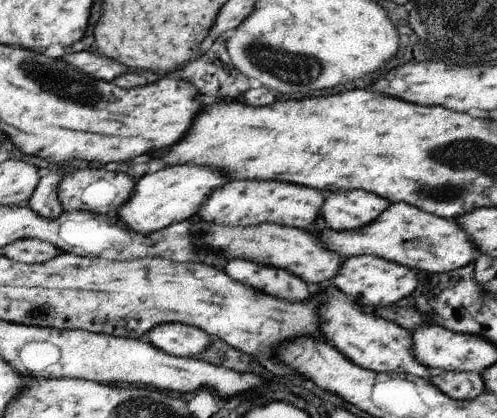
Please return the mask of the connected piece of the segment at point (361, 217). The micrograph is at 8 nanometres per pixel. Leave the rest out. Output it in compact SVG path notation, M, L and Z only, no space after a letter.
M350 190L350 192L332 192L328 204L324 204L320 216L326 222L326 228L338 232L352 232L364 228L378 220L380 214L390 206L388 200L378 198L370 192Z

